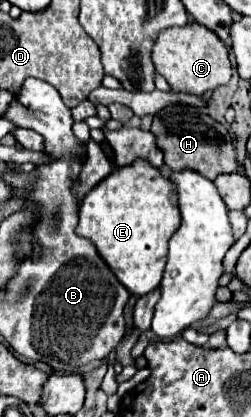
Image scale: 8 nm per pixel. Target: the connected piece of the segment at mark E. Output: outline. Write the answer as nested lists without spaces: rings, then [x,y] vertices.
[[[146,159],[120,167],[102,179],[80,203],[80,223],[76,233],[90,239],[100,257],[110,265],[118,281],[132,295],[146,295],[160,285],[168,241],[180,227],[176,185]]]

